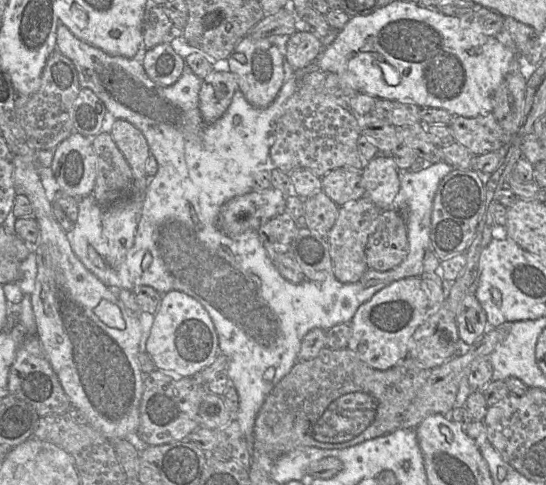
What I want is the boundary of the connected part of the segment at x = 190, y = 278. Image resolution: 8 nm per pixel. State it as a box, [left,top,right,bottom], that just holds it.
[56,20,453,453]

